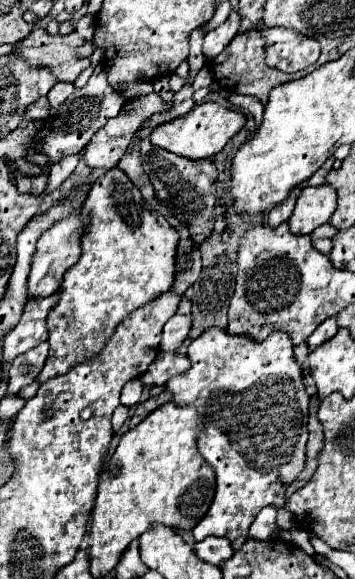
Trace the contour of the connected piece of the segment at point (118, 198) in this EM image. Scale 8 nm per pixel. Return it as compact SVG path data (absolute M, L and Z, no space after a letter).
M113 167L109 169L89 191L85 203L83 203L83 215L87 215L87 233L83 235L83 255L77 265L71 267L63 275L63 283L57 291L59 303L53 307L47 319L49 327L49 357L45 361L43 371L37 375L37 383L45 383L57 375L65 375L69 369L73 369L79 363L85 363L93 357L97 357L105 343L111 339L115 327L129 317L135 309L155 301L163 293L173 289L175 281L175 255L177 255L177 243L179 233L175 227L169 225L169 221L159 213L149 211L149 207L143 201L141 191L129 181L129 177Z

